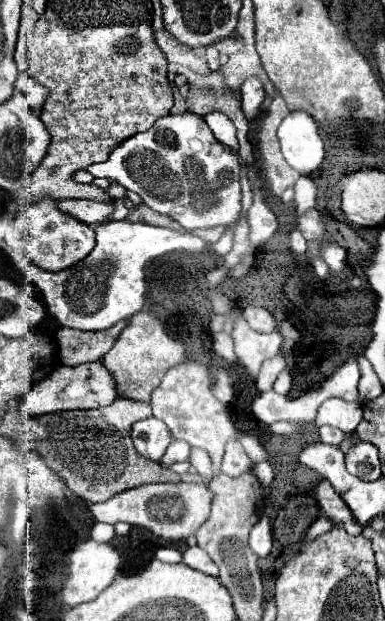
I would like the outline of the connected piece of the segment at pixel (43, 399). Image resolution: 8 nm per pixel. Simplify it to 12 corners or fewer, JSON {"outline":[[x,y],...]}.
{"outline":[[102,361],[58,365],[22,415],[98,409],[118,397]]}

